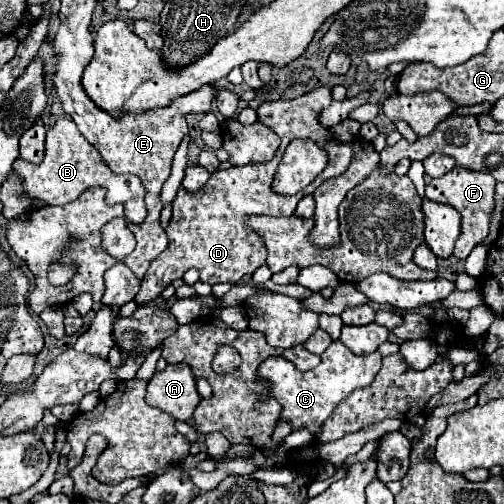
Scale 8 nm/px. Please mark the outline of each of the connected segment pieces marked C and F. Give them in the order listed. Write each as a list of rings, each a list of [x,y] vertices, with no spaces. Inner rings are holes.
[[[336,340],[322,354],[322,362],[314,370],[302,372],[296,370],[290,360],[282,356],[270,356],[258,366],[258,380],[266,384],[268,394],[282,406],[280,420],[286,420],[292,430],[308,428],[312,436],[318,436],[322,430],[322,422],[332,414],[334,406],[338,406],[338,402],[350,396],[356,388],[370,386],[380,368],[382,356],[378,352],[372,352],[368,356],[356,356],[340,340]]]
[[[456,166],[454,170],[450,170],[448,174],[440,178],[432,178],[426,184],[426,198],[448,204],[462,214],[462,234],[458,236],[458,242],[454,244],[454,256],[460,260],[466,260],[472,248],[478,242],[482,242],[488,234],[488,222],[490,222],[488,214],[494,208],[494,186],[496,186],[496,180],[490,174],[466,170],[460,166]]]

